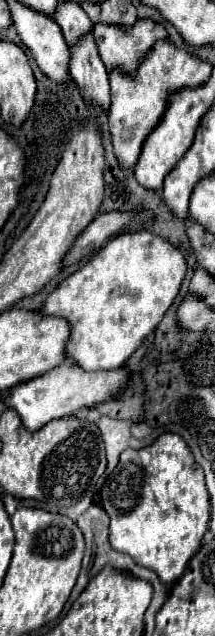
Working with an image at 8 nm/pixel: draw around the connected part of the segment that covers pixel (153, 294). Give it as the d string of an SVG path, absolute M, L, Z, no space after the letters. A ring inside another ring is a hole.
M147 231L123 233L111 239L107 245L103 245L81 269L77 269L73 275L61 281L47 295L43 303L43 315L61 317L69 321L71 339L67 343L65 355L75 365L79 365L85 371L119 369L131 357L131 353L143 343L143 337L159 325L161 317L165 315L165 311L179 293L185 271L187 271L185 257L169 241Z

